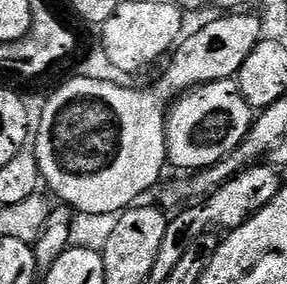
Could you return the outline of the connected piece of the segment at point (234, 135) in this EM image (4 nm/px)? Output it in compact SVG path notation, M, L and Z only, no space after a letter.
M235 80L211 81L209 85L197 85L188 90L168 110L168 160L180 169L201 171L219 165L244 141L254 120L254 110L246 103L239 84Z

